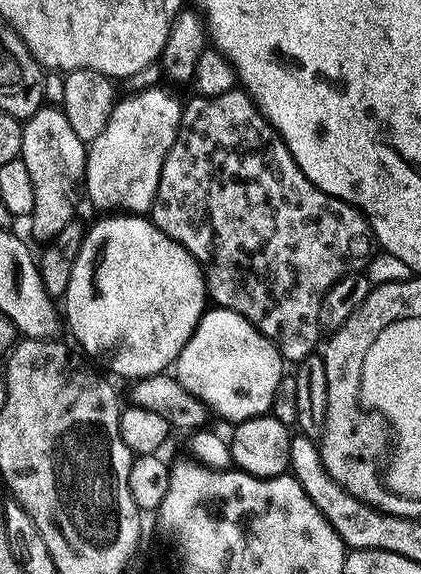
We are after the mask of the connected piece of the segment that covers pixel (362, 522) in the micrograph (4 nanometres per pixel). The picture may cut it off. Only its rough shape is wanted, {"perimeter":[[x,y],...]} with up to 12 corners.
{"perimeter":[[294,437],[289,464],[346,547],[401,550],[401,519],[351,496],[318,443]]}

